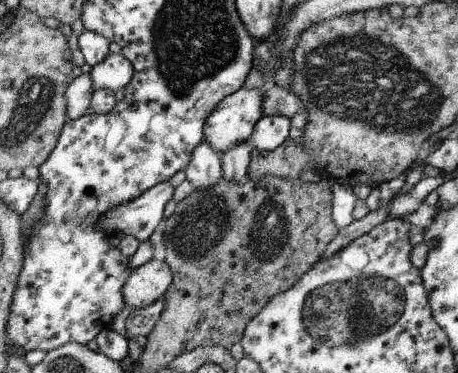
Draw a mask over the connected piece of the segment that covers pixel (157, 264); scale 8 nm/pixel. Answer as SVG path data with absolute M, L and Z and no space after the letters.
M152 259L132 270L124 286L124 298L134 309L141 309L164 299L170 284L172 284L172 272L166 261Z

